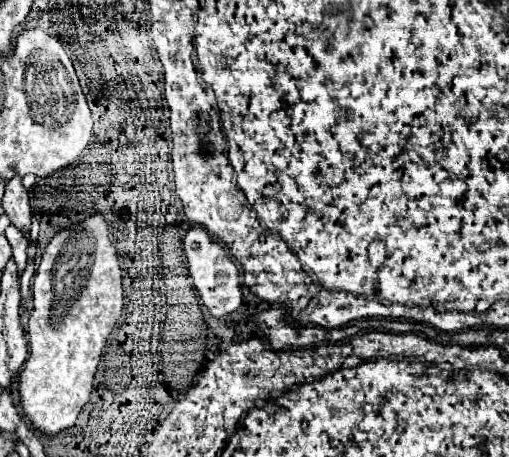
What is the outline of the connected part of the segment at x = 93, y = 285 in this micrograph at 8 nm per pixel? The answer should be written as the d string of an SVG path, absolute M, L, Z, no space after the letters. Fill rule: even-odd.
M100 213L88 217L86 221L72 225L54 235L54 239L44 249L42 261L34 275L34 311L28 319L26 341L28 341L28 359L24 361L22 371L18 373L18 395L24 417L30 425L54 437L56 433L74 425L80 409L90 399L94 373L104 351L106 339L114 325L118 323L124 309L124 291L122 291L122 269L118 263L116 249L110 241L110 227Z

